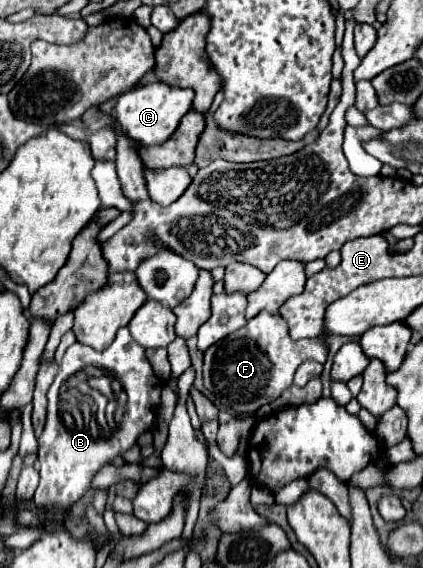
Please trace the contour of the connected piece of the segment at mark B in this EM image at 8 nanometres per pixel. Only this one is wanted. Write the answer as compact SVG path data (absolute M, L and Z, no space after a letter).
M127 327L117 331L115 341L103 349L95 351L79 341L75 341L63 355L57 377L47 391L47 421L39 437L39 485L35 491L35 505L41 509L69 509L75 505L89 489L93 475L115 459L119 453L127 451L137 443L137 437L151 429L161 407L161 387L155 377L145 349L131 337Z

